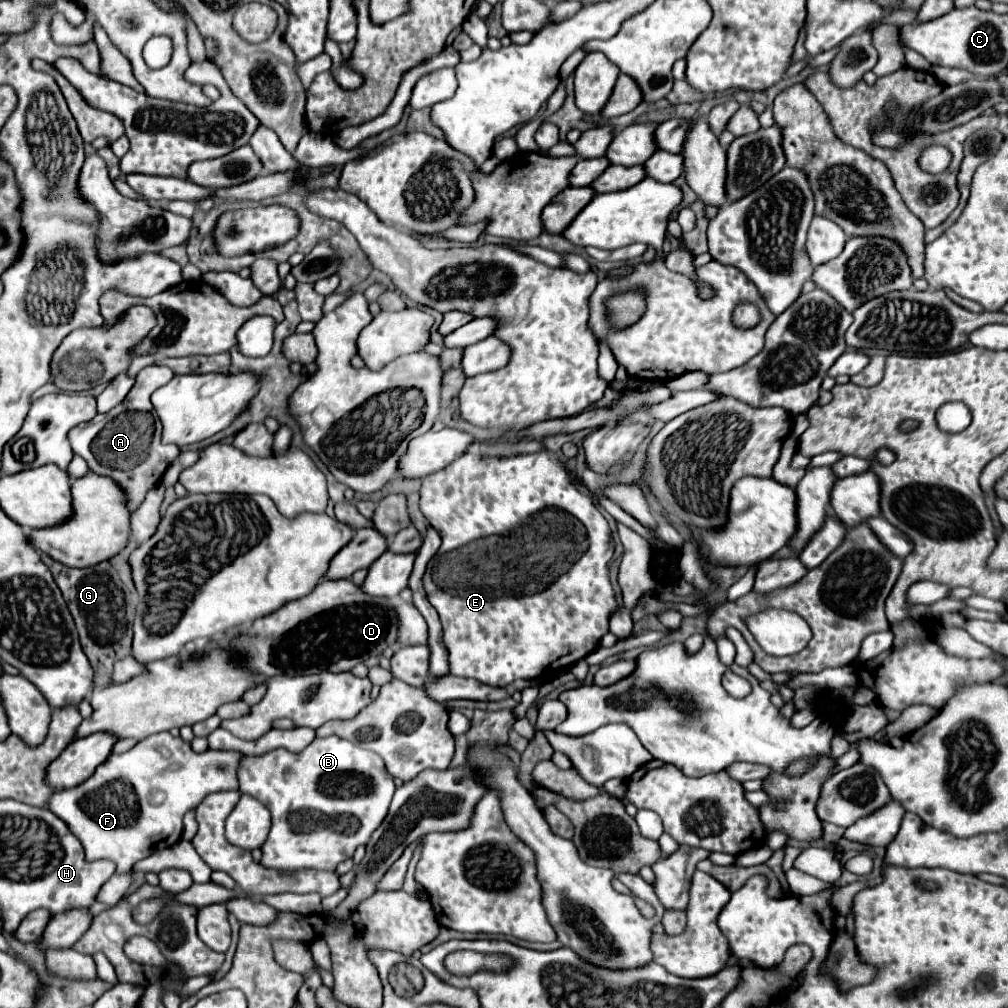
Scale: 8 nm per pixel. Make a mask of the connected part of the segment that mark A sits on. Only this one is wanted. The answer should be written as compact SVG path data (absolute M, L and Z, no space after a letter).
M166 365L144 367L136 375L136 385L132 387L132 391L126 395L126 399L118 407L114 407L112 411L108 411L104 415L96 415L92 421L80 423L80 425L72 427L72 431L68 431L72 451L76 455L80 455L82 459L86 459L90 471L98 473L98 475L108 475L116 483L120 483L120 487L128 495L130 511L134 511L142 503L140 487L144 489L144 495L146 495L146 491L150 491L162 479L168 465L180 453L176 445L168 445L168 447L162 445L162 441L160 441L162 427L160 427L156 411L150 403L152 391L162 387L164 383L168 383L172 377L174 377L174 373Z

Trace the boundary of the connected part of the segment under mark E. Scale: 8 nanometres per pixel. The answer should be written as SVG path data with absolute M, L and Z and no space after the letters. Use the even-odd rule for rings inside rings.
M540 449L532 455L516 455L516 457L504 457L504 459L484 459L478 453L464 453L454 463L444 467L442 471L430 473L422 479L420 487L420 509L428 523L440 533L442 547L436 553L436 557L430 561L430 575L426 571L424 575L424 589L430 605L438 611L442 629L444 629L444 643L450 651L450 673L456 677L468 677L478 679L480 683L492 685L492 687L506 687L516 679L534 679L534 677L550 677L556 675L560 669L570 669L576 661L584 659L588 653L592 653L598 645L598 641L608 633L608 621L610 615L618 609L614 589L610 585L608 577L608 561L614 555L614 539L612 529L604 515L598 511L594 501L576 489L574 479L568 471L568 467L554 459L548 449ZM558 507L578 521L548 521L548 513L544 509Z

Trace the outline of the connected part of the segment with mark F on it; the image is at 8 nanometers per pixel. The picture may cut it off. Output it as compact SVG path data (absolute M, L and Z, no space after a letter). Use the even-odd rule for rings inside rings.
M154 733L140 743L136 743L130 751L118 753L116 763L102 763L94 771L92 777L82 781L80 785L72 789L64 789L52 795L50 799L50 811L58 815L68 829L80 839L80 843L86 847L86 861L98 861L98 859L108 859L116 863L116 871L124 873L130 871L132 865L154 851L166 849L174 845L182 837L182 817L186 811L198 807L206 793L216 793L216 791L226 791L226 789L238 789L236 781L236 769L242 753L238 751L214 751L208 749L204 753L192 751L190 743L182 741L180 737L172 737L170 733ZM162 791L164 801L152 803L152 793ZM134 793L138 797L140 813L134 823Z

